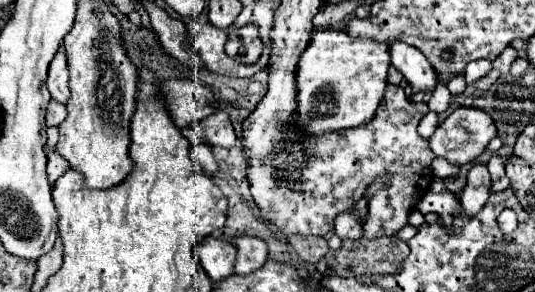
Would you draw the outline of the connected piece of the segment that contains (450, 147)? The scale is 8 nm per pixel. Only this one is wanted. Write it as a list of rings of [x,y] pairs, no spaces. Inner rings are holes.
[[[458,107],[436,127],[434,135],[430,137],[430,149],[452,165],[466,165],[472,163],[494,137],[496,137],[496,127],[484,111],[474,107]]]

